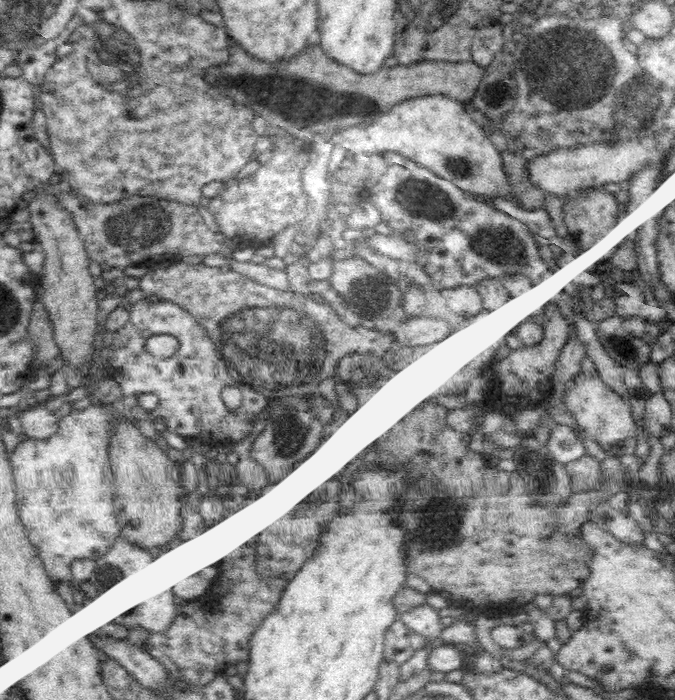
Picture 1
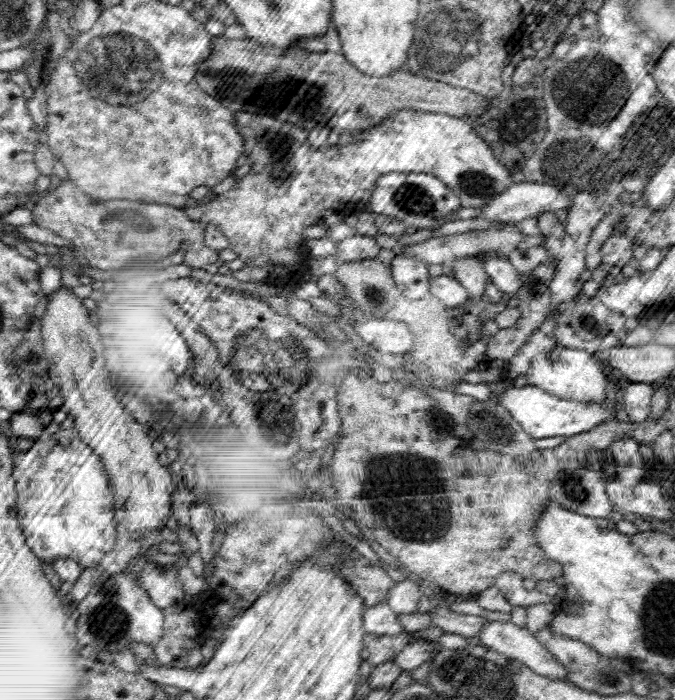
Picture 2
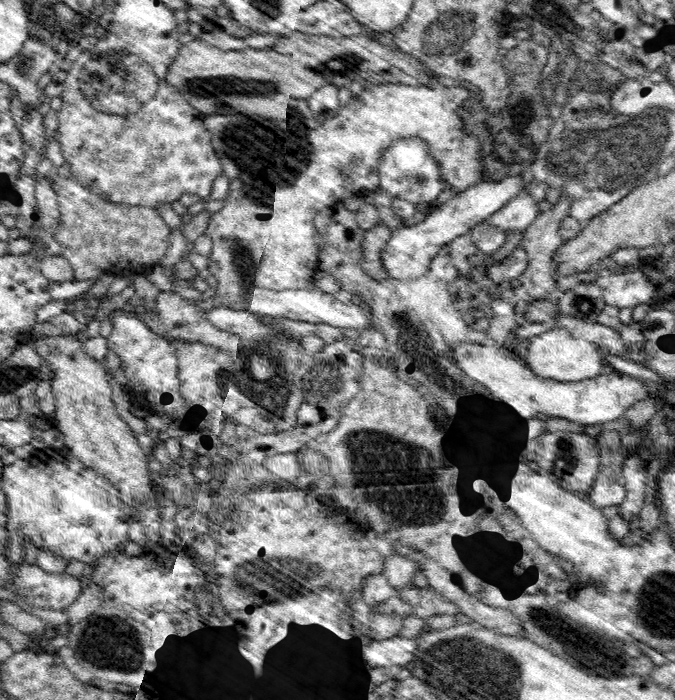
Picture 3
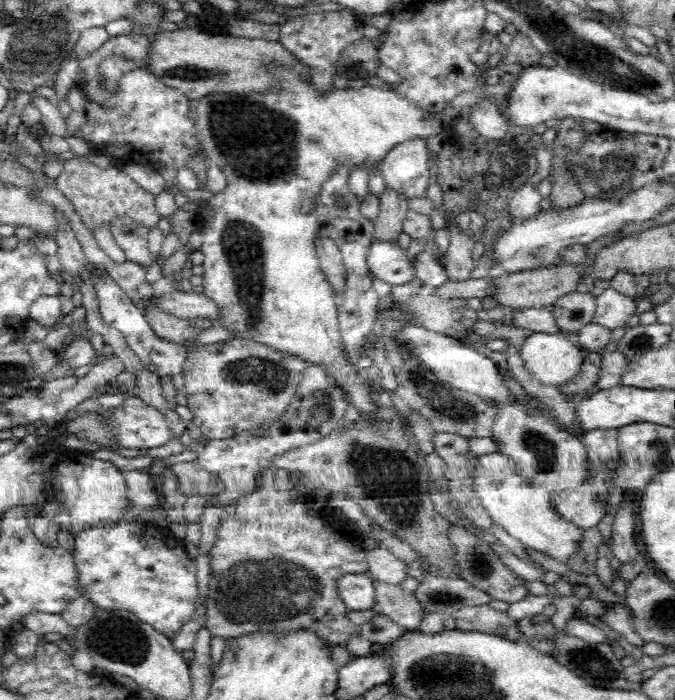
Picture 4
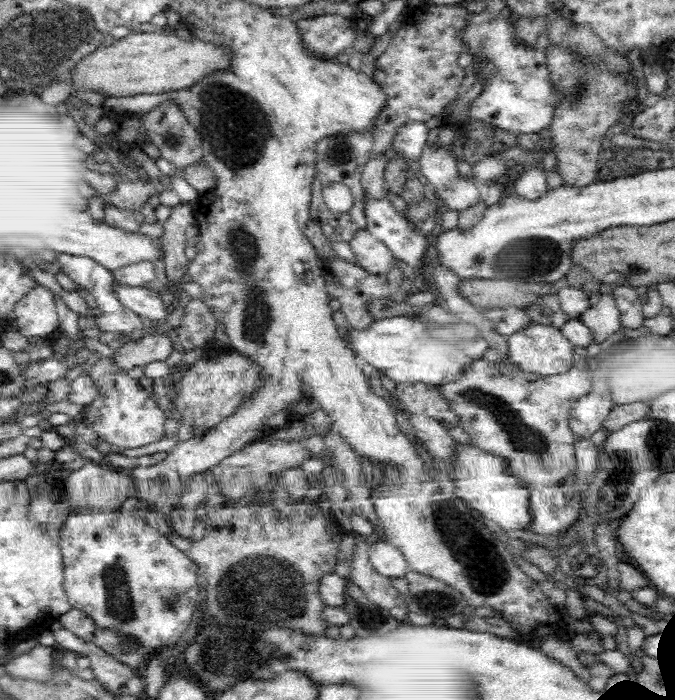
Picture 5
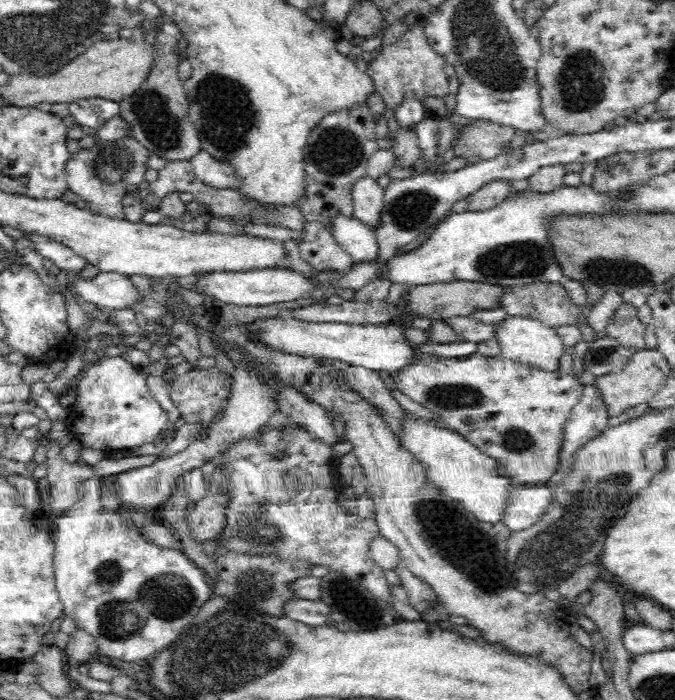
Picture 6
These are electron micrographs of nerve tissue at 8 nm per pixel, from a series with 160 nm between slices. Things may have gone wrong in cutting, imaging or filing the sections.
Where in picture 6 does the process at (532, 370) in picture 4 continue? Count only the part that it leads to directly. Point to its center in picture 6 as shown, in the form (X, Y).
(527, 341)

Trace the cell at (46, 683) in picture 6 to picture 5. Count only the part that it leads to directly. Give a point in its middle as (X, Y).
(36, 665)

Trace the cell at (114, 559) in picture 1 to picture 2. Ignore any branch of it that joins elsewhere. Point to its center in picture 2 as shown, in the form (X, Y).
(117, 613)

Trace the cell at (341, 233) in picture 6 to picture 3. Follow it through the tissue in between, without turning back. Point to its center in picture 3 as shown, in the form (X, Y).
(408, 254)

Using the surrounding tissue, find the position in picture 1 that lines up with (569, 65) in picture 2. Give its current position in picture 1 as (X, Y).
(546, 42)

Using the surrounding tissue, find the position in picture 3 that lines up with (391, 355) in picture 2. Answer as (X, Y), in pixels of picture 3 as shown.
(394, 343)

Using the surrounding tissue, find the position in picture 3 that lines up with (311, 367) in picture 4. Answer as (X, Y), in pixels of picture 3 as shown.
(314, 355)

